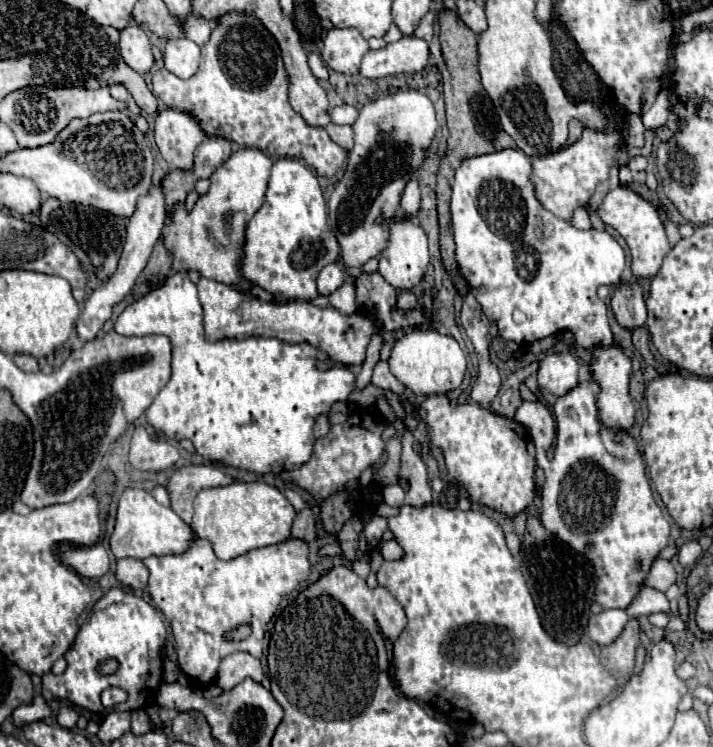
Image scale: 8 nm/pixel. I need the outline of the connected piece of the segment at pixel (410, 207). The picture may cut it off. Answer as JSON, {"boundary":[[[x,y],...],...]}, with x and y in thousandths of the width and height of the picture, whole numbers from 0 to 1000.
{"boundary":[[[575,238],[567,257],[564,257],[564,268],[561,268],[561,278],[567,281],[567,286],[578,286],[583,289],[586,278],[589,278],[589,249],[583,238]]]}

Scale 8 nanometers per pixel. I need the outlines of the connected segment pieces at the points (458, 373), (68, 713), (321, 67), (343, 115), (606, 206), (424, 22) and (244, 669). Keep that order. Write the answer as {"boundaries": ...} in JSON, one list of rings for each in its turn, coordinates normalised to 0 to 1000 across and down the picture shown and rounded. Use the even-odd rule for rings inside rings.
{"boundaries":[[[[586,439],[567,447],[550,466],[544,482],[550,501],[581,527],[609,530],[640,522],[654,501],[654,477],[634,450],[623,450],[606,439]]],[[[84,945],[79,964],[81,964],[81,969],[87,975],[104,975],[107,972],[107,964],[109,964],[109,956],[101,948],[95,948],[95,945]]],[[[435,72],[435,75],[432,75],[432,86],[435,86],[435,91],[440,94],[440,102],[443,102],[446,107],[460,107],[460,91],[457,91],[457,86],[449,80],[449,75]]],[[[477,139],[477,142],[463,147],[463,158],[468,166],[496,166],[499,145],[494,145],[488,139]]],[[[867,249],[847,262],[847,268],[839,278],[839,289],[844,292],[844,297],[850,303],[864,308],[878,321],[878,327],[886,337],[886,367],[892,372],[917,372],[926,361],[931,343],[940,337],[940,327],[937,327],[937,319],[934,319],[934,311],[931,311],[931,300],[926,295],[920,276],[912,273],[909,268],[903,268],[889,254],[884,254],[878,249]]],[[[609,13],[606,16],[600,16],[592,27],[589,27],[589,32],[586,32],[586,37],[581,40],[581,51],[592,51],[592,54],[597,54],[597,56],[603,56],[606,54],[606,46],[609,46],[609,37],[606,37],[606,29],[609,29]]],[[[325,873],[323,878],[317,878],[311,884],[306,905],[303,905],[303,916],[311,924],[325,924],[342,908],[353,908],[353,910],[365,913],[367,905],[370,905],[370,900],[367,900],[367,889],[362,881],[356,881],[348,873]]]]}

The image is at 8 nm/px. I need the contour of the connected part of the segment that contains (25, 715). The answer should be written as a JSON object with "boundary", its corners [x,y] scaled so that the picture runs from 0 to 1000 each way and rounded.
{"boundary":[[[50,932],[45,942],[25,945],[25,948],[20,950],[17,961],[20,961],[20,969],[22,969],[25,975],[31,975],[31,972],[36,972],[36,969],[45,969],[45,967],[59,964],[59,961],[67,959],[67,956],[70,956],[70,948],[65,945],[65,940],[62,940],[56,932]]]}

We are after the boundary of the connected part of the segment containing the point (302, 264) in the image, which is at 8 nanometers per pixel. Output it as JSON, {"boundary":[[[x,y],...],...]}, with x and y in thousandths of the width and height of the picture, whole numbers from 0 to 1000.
{"boundary":[[[390,212],[381,220],[373,268],[367,278],[353,289],[353,295],[345,300],[345,321],[342,321],[342,343],[337,348],[337,364],[348,378],[362,380],[373,391],[384,394],[390,402],[440,402],[446,399],[443,372],[446,364],[463,353],[471,351],[477,340],[477,329],[471,324],[471,316],[460,305],[460,281],[452,262],[452,252],[446,246],[446,236],[421,214],[415,212]]]}

